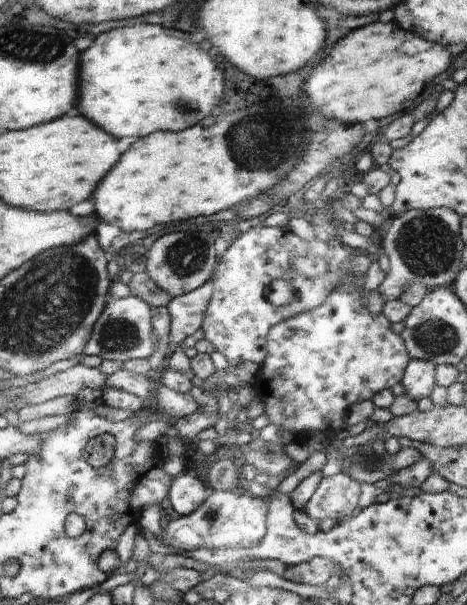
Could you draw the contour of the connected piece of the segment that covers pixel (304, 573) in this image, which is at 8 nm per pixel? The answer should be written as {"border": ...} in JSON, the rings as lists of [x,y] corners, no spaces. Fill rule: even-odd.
{"border":[[[315,556],[308,562],[286,566],[282,576],[295,583],[310,583],[311,585],[325,586],[329,577],[336,572],[338,572],[338,568],[329,558]]]}

